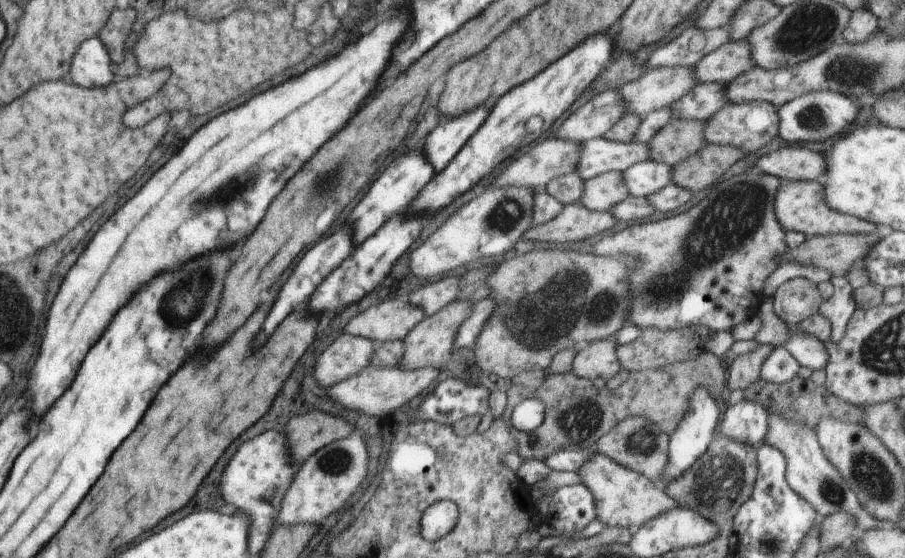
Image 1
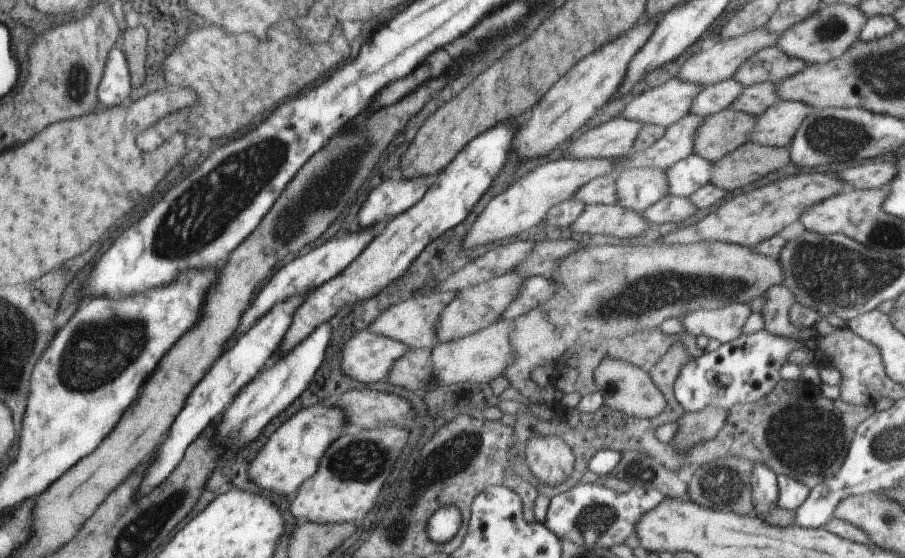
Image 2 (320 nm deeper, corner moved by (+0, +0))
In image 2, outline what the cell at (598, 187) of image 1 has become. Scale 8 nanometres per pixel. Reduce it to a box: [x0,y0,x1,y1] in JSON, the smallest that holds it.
[616,168,669,213]

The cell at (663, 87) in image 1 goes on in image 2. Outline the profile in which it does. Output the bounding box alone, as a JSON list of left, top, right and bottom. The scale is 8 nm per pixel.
[678,26,780,87]

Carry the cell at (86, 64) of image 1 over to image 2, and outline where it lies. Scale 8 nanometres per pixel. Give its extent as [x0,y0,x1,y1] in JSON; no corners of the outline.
[98,48,130,106]

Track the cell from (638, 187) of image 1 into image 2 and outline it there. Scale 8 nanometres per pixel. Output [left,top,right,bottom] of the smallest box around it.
[666,154,714,197]

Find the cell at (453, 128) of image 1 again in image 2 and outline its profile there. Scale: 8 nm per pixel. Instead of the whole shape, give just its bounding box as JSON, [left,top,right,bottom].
[358,177,430,229]

